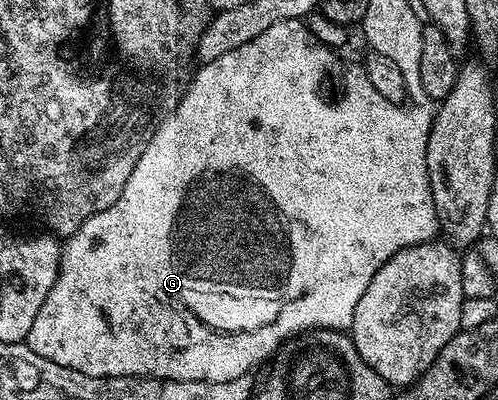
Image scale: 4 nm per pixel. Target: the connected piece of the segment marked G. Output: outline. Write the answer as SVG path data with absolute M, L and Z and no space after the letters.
M280 20L275 26L267 26L267 30L263 30L263 34L259 34L251 42L243 42L243 46L239 46L235 50L227 50L227 54L223 54L223 58L201 64L198 67L198 72L196 69L192 73L177 108L165 117L155 130L151 142L147 142L139 162L135 162L135 170L131 170L131 178L127 178L127 186L123 186L123 194L119 194L119 198L111 206L107 206L107 210L87 218L87 222L83 222L83 226L79 226L79 230L75 230L75 234L64 241L61 250L61 269L55 278L55 286L51 286L51 294L47 294L47 302L43 302L43 306L39 306L39 314L35 314L35 322L31 322L27 341L29 348L35 350L35 354L39 354L51 362L59 362L59 366L74 368L83 374L92 376L148 376L158 380L231 382L235 378L252 373L254 371L252 368L260 360L268 361L290 336L295 336L298 332L304 332L310 328L352 329L355 306L359 306L359 298L363 298L363 290L367 290L367 286L371 286L371 278L375 278L377 271L399 250L403 250L410 244L423 244L432 241L436 237L433 235L437 232L439 217L427 178L427 138L433 125L435 108L432 103L428 104L426 108L416 108L412 103L402 106L400 103L387 99L375 90L375 86L371 86L367 74L360 67L344 73L347 82L344 98L339 98L333 106L327 106L318 97L316 88L320 72L334 71L333 55L335 55L334 49L321 43L301 20Z

